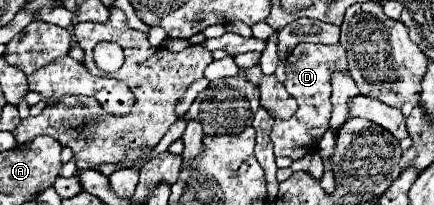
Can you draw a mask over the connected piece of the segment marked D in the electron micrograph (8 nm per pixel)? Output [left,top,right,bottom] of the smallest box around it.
[270,43,348,161]

